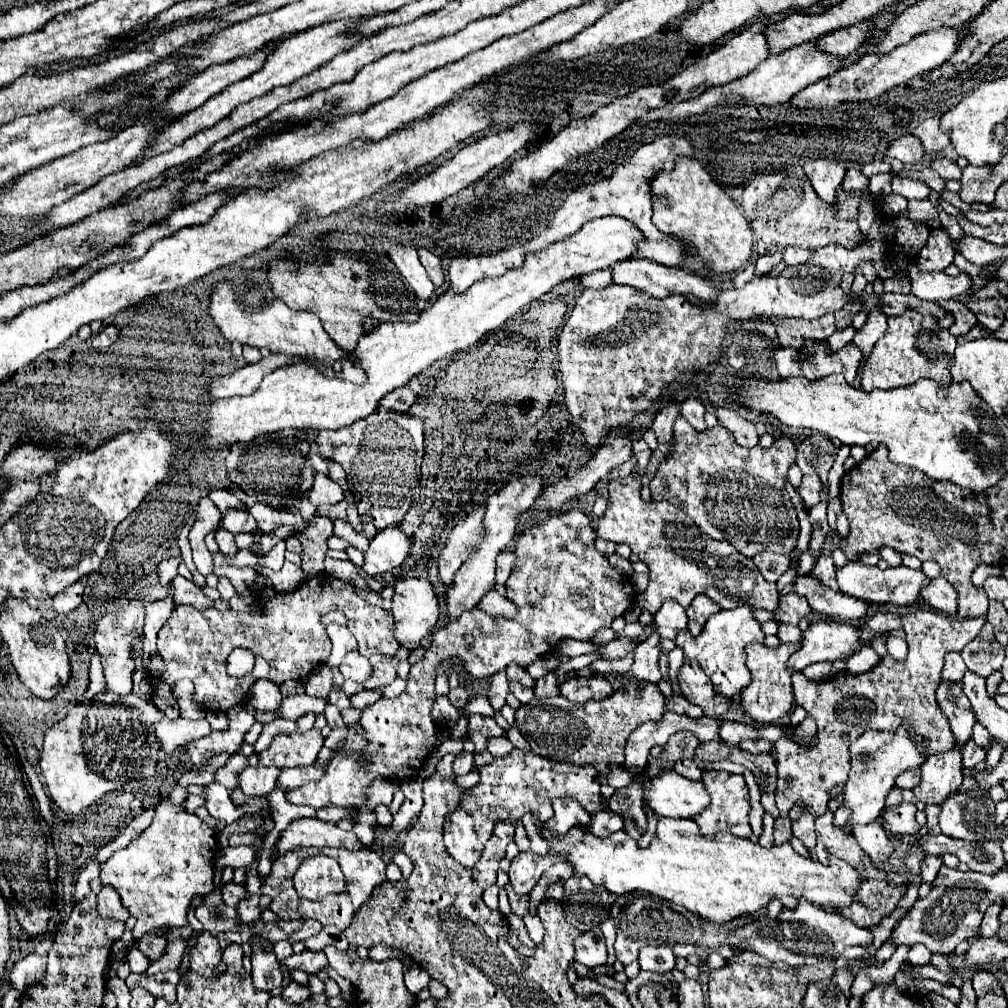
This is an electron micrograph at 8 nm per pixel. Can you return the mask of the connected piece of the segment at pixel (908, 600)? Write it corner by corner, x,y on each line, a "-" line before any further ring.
851,562
851,564
845,564
843,568
837,568
837,584
843,594
855,596
867,602
875,602
875,604
897,604
897,606
913,604
915,600
919,600
919,590
927,584
927,580
929,578
921,570
911,570
905,566
879,570
877,566

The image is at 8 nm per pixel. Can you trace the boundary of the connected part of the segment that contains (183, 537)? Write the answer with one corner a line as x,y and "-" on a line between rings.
195,516
189,519
189,522
187,522
187,524
181,529
181,532
179,533
179,538
177,538
177,543
181,551
181,556
191,573
197,570
193,562
192,550
188,540
188,534
194,521

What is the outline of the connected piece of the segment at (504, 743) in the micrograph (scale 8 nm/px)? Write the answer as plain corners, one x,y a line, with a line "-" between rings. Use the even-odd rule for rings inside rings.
491,738
489,740
489,752
493,754
493,758
501,758
505,754
509,754
515,746
507,740
507,738

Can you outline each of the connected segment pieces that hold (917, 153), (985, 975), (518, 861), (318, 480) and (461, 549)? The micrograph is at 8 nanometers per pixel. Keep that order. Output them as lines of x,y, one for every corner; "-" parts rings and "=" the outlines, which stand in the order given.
907,134
907,136
897,138
889,146
887,152
885,152
885,156
901,160
903,164
917,164
923,158
923,146
921,146
921,142
915,136
=
981,970
981,972
973,974
971,984
973,984
973,990
975,990
975,994
977,994
979,998
985,996
985,994
989,994
989,992
1003,996
1003,988
999,986
997,978
995,978
993,974
989,974
989,972
983,972
983,970
=
531,850
521,852
517,858
513,858
511,868
509,868
509,880
511,880
513,890
519,896
529,894
531,888
539,882
541,874
549,866
553,866
555,862
563,862
563,858
555,858
555,854
549,854
549,856
541,858
535,852
531,852
=
317,474
315,476
315,486
311,490
311,494
307,496
315,506
319,504
337,504
343,500
343,490
337,482
333,482
331,478
=
485,504
475,506
473,512
451,530
447,546
439,558
439,576
445,586
453,586
455,572
467,560
467,554
475,550
475,542
479,542
479,534
483,534
483,510

